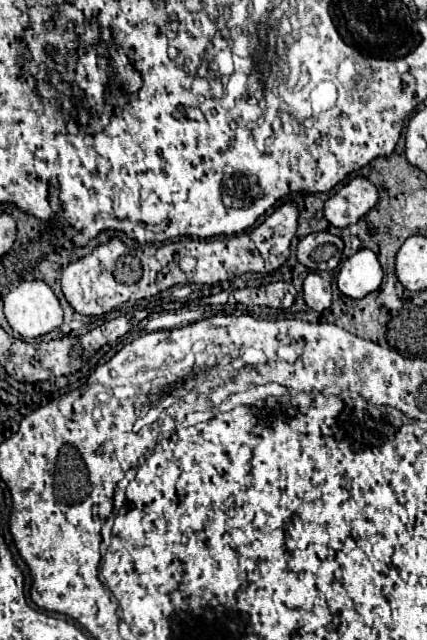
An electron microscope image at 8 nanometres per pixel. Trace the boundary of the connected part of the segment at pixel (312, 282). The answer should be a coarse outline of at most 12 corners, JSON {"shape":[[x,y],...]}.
{"shape":[[319,273],[303,281],[303,299],[315,311],[331,305],[331,281]]}

